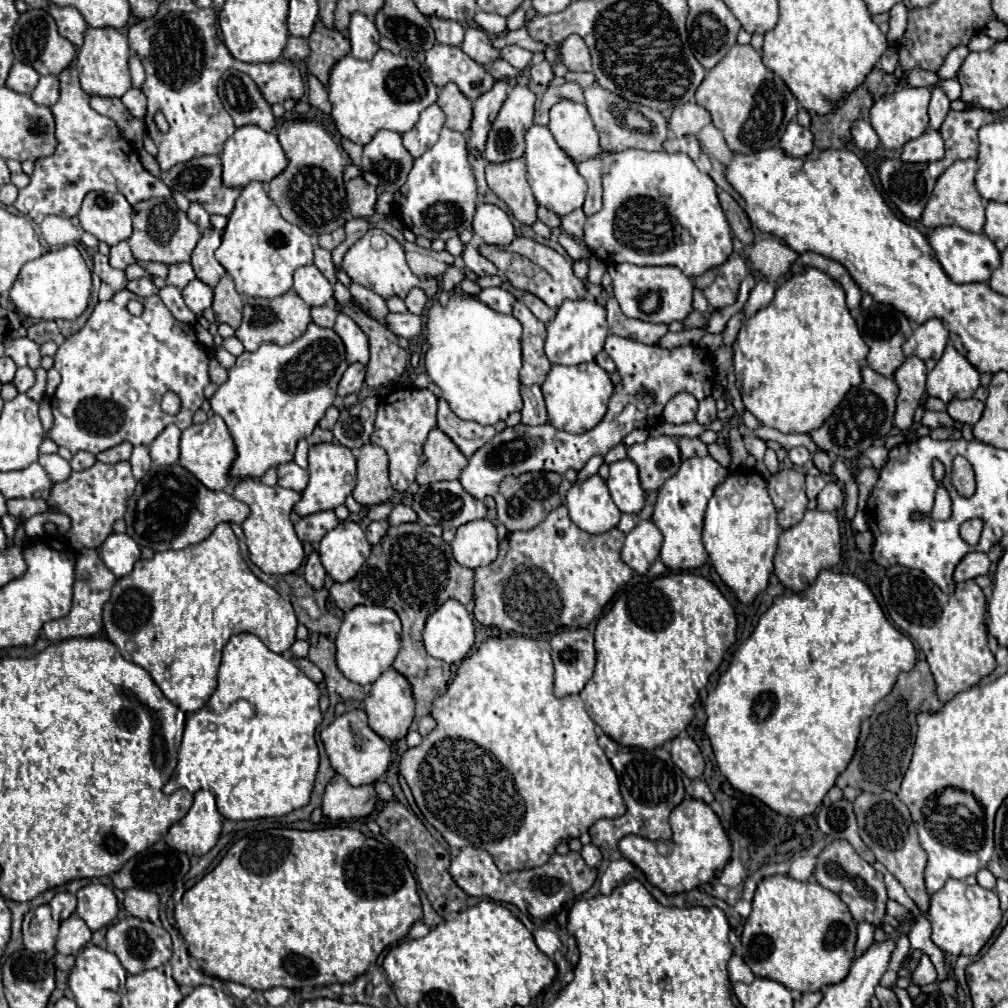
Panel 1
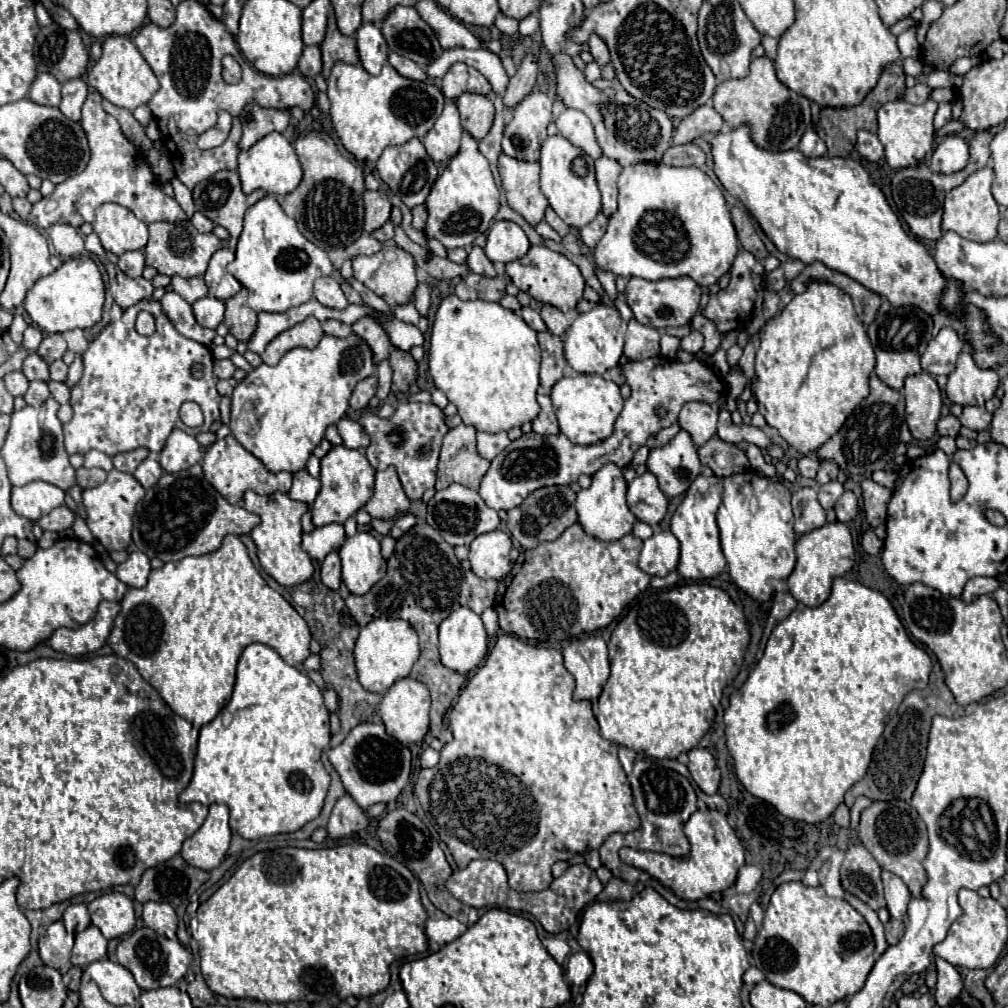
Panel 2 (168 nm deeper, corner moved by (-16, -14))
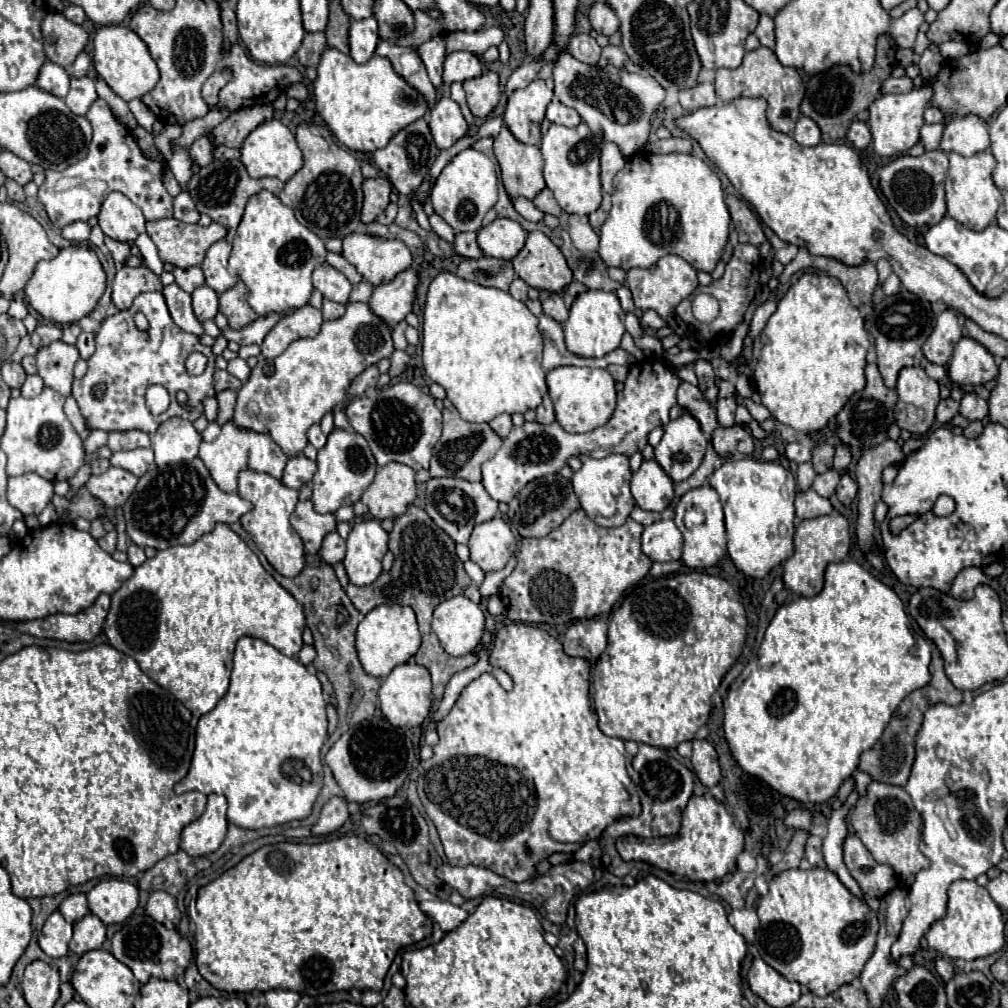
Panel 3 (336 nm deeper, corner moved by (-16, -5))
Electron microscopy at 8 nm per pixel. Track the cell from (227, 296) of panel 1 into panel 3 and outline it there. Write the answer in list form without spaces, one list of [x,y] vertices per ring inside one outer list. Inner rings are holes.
[[[242,281],[220,295],[220,313],[228,319],[232,329],[242,329],[258,319],[256,311],[248,305],[246,285]]]

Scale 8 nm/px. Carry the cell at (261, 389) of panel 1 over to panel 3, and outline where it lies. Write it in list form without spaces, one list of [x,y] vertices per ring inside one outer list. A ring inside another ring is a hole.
[[[348,303],[344,317],[336,321],[324,321],[316,337],[292,341],[292,345],[288,345],[288,349],[274,359],[264,359],[264,357],[258,359],[256,367],[250,371],[248,381],[238,391],[232,423],[242,431],[270,435],[270,439],[282,449],[282,453],[286,453],[288,457],[296,457],[308,445],[306,437],[308,429],[314,423],[320,423],[320,419],[328,411],[332,411],[338,403],[344,401],[352,377],[360,375],[368,365],[376,365],[382,357],[390,357],[392,351],[394,347],[392,347],[390,327],[384,321],[380,321],[376,315],[372,315],[366,303]]]

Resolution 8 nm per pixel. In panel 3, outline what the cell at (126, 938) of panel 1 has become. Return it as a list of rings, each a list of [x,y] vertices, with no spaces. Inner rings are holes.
[[[136,915],[136,917],[130,917],[128,921],[124,921],[122,927],[114,933],[112,955],[118,961],[122,961],[124,965],[128,965],[140,983],[146,983],[150,977],[164,979],[162,965],[168,961],[172,961],[176,965],[174,979],[180,977],[192,959],[192,947],[188,943],[188,939],[184,939],[178,931],[166,929],[162,923],[154,921],[148,915]]]

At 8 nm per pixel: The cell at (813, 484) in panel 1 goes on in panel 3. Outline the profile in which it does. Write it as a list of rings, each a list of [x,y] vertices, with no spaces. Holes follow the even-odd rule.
[[[830,469],[828,473],[816,475],[812,489],[814,489],[818,495],[822,495],[822,497],[832,497],[834,491],[836,491],[836,487],[838,487],[838,483],[840,483],[840,473],[834,471],[834,469]]]

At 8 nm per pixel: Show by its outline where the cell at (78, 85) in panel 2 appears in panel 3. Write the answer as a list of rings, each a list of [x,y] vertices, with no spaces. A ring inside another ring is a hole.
[[[70,77],[70,91],[66,95],[66,105],[70,107],[72,113],[76,115],[86,115],[88,107],[92,105],[92,101],[96,99],[96,89],[94,89],[94,81],[90,77]]]

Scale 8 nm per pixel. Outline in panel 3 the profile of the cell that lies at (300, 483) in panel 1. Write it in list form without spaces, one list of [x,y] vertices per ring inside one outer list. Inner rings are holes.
[[[298,455],[298,457],[292,457],[284,469],[284,477],[282,477],[282,483],[286,487],[294,487],[294,489],[300,489],[302,485],[310,483],[312,477],[316,473],[316,463],[310,461],[308,457],[304,455]]]

